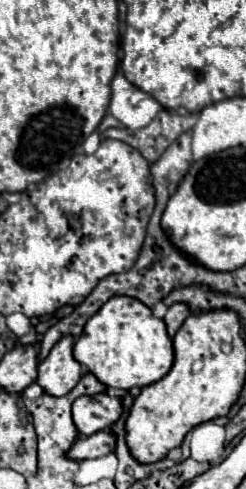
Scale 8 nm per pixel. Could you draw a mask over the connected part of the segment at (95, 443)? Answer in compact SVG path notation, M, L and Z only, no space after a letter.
M98 431L88 437L78 437L76 443L68 449L66 457L74 461L102 457L114 451L114 435L110 431Z

